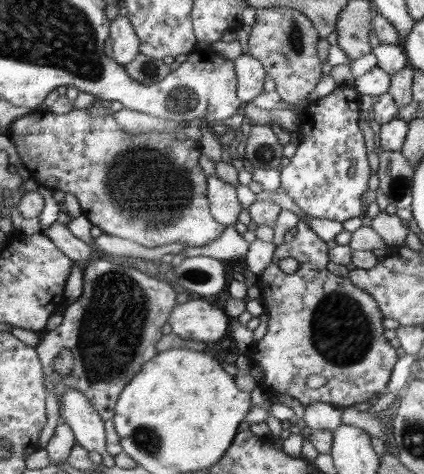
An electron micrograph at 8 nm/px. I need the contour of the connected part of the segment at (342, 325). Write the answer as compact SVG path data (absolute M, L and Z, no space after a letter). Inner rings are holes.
M300 221L296 228L297 232L295 233L293 240L291 240L291 242L284 241L275 249L272 261L269 266L261 272L257 280L257 285L261 292L260 297L263 300L263 306L265 308L264 312L270 316L265 336L263 336L261 340L255 341L251 350L246 353L249 361L263 370L263 388L261 387L259 392L261 394L267 394L269 392L274 395L289 395L290 397L293 397L293 399L297 399L305 408L313 402L325 402L326 404L338 406L339 408L357 406L361 402L369 402L373 396L378 396L385 391L389 381L391 380L391 374L395 363L398 361L395 348L393 348L393 345L391 345L391 343L389 343L383 335L383 332L385 332L385 328L382 325L384 319L383 313L379 310L377 301L371 296L371 294L367 293L366 290L355 286L355 283L351 283L351 281L346 277L336 276L326 268L326 264L330 261L329 249L327 249L326 242L323 242L323 240L321 240L321 238L319 238L319 236L317 236L317 234L315 234L315 232L313 232L313 230L311 230L304 221ZM282 258L295 258L295 260L297 260L298 268L294 274L287 274L279 268L279 261ZM316 374L325 377L327 382L325 382L321 388L312 390L311 388L308 388L305 383L309 376Z

